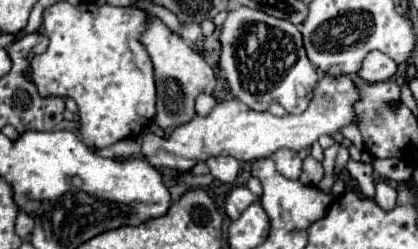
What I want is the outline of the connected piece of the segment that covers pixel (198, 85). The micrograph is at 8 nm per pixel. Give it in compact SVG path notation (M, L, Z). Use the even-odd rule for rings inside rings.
M150 22L146 34L142 36L142 44L146 46L152 58L158 88L158 104L156 104L158 112L154 122L160 128L176 128L190 122L196 116L196 96L212 94L216 88L214 70L192 46L188 46L176 32L172 32L162 22Z

